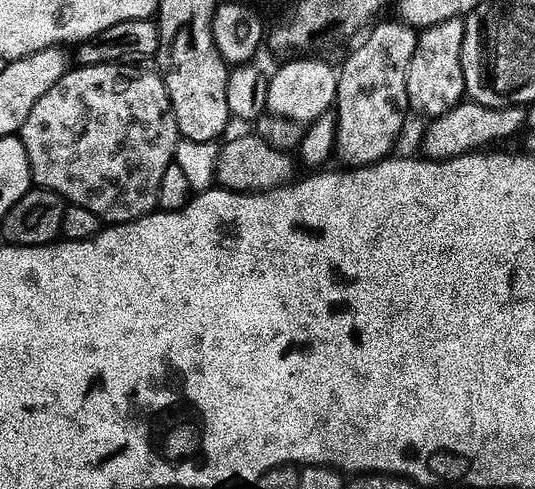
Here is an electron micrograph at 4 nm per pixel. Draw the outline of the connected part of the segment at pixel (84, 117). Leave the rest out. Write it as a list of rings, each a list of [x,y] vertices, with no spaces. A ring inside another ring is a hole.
[[[127,62],[73,67],[56,83],[54,90],[50,90],[50,94],[45,94],[39,100],[38,106],[34,106],[34,110],[30,110],[30,118],[26,118],[26,122],[20,127],[18,135],[21,142],[26,146],[26,154],[30,158],[33,185],[37,188],[44,188],[53,197],[61,196],[69,205],[93,211],[101,222],[108,226],[132,224],[143,216],[151,216],[153,212],[157,211],[160,204],[160,190],[165,187],[167,180],[164,179],[168,176],[168,167],[170,169],[173,167],[176,148],[182,139],[176,121],[176,110],[171,104],[170,94],[167,93],[167,87],[164,85],[164,80],[159,71],[147,72],[146,69],[135,68],[134,65],[127,64]]]

